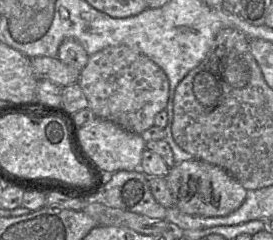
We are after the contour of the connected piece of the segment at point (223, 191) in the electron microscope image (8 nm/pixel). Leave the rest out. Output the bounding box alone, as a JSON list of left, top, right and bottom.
[166,160,247,217]

